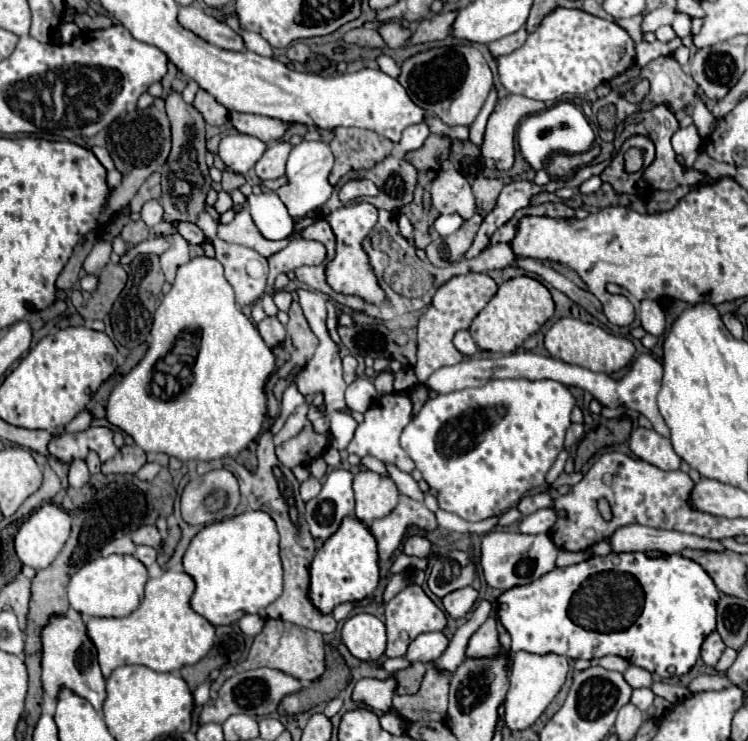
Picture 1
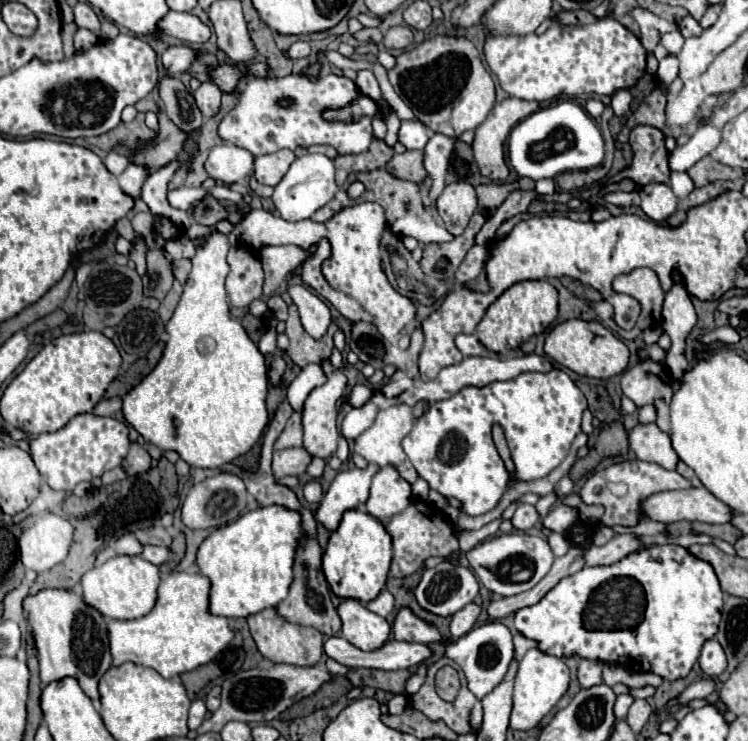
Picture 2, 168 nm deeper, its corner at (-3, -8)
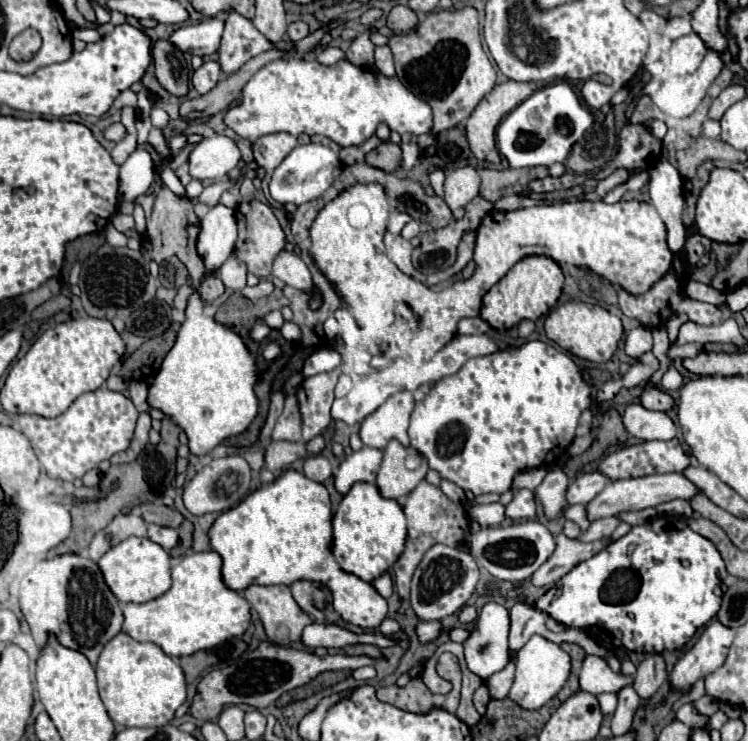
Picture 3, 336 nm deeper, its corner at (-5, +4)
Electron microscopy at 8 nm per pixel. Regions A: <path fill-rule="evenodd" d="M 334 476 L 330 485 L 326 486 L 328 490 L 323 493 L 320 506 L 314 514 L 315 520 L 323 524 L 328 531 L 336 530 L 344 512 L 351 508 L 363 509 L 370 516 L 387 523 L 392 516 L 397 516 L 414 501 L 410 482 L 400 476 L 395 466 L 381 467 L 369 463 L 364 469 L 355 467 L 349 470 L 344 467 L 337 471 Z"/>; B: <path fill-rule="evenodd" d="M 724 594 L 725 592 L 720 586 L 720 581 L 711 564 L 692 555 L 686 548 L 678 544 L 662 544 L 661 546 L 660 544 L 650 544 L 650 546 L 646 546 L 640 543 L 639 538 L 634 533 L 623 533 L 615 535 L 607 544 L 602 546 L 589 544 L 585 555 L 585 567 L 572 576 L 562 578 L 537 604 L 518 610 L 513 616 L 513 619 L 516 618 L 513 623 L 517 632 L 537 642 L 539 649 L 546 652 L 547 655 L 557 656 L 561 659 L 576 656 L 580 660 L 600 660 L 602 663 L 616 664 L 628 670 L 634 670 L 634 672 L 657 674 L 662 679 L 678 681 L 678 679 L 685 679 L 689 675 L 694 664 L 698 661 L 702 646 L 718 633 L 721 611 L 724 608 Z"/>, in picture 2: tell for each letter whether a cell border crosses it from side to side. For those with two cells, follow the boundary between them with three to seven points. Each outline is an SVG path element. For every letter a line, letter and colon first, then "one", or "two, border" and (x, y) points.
A: two, border (380, 466), (371, 479), (364, 509)
B: two, border (643, 547), (631, 551), (619, 560), (607, 565), (585, 566)

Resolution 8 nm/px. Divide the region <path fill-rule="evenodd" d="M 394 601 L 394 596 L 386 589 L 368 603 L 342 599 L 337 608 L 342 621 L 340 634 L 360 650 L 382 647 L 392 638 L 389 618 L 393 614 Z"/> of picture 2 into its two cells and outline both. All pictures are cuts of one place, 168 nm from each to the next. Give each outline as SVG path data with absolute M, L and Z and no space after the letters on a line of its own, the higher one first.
M384 589L380 594L378 594L377 598L371 602L365 603L365 605L372 612L390 618L393 614L394 601L394 596L391 592Z
M342 599L337 612L342 621L340 634L360 650L376 650L392 638L389 618L372 612L363 602Z

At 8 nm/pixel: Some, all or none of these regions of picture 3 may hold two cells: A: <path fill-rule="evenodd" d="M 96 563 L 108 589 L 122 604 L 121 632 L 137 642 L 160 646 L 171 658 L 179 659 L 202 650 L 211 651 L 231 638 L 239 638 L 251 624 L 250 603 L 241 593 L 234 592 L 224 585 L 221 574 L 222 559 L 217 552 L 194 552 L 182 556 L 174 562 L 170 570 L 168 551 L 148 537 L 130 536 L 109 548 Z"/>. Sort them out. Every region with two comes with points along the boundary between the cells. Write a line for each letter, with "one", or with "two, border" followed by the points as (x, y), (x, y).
A: two, border (170, 570), (171, 583), (160, 595), (142, 603), (126, 602), (122, 605)

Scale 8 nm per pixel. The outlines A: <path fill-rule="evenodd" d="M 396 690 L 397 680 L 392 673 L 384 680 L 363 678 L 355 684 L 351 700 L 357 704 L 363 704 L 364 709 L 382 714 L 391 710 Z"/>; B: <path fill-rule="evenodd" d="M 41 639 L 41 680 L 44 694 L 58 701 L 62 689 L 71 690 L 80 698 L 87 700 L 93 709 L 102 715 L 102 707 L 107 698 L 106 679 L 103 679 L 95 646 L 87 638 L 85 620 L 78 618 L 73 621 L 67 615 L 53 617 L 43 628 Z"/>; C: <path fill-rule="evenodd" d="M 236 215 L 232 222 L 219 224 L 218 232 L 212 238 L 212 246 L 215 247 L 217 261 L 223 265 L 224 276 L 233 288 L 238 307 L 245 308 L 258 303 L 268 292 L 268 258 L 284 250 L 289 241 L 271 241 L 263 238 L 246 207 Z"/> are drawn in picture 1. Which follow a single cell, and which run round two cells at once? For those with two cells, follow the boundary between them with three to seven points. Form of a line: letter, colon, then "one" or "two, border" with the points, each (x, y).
A: one
B: one
C: two, border (215, 235), (224, 241), (241, 243), (251, 247), (267, 259)

